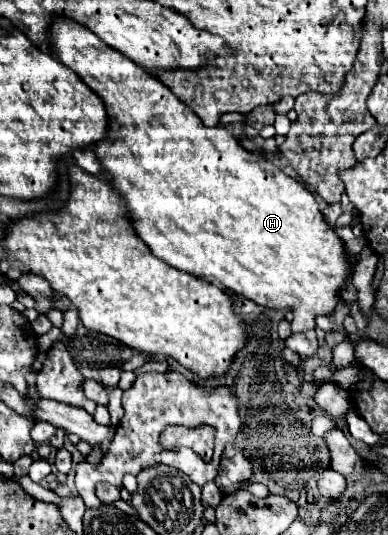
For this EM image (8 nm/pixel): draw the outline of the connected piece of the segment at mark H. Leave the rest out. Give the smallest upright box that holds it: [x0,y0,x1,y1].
[50,17,356,331]

